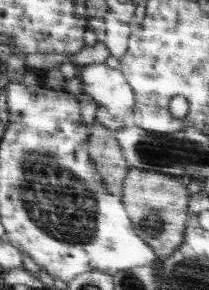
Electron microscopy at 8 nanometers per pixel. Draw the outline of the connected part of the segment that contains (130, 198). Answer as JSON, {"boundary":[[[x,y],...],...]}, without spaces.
{"boundary":[[[129,168],[123,182],[123,205],[133,222],[134,230],[145,244],[155,252],[157,258],[168,259],[183,243],[184,231],[188,222],[187,187],[176,176],[164,175],[150,169],[147,171]]]}

